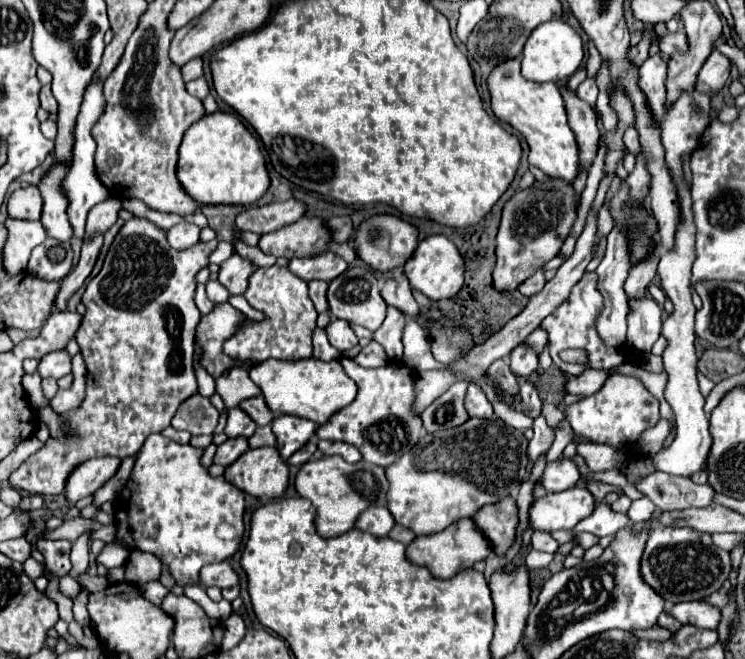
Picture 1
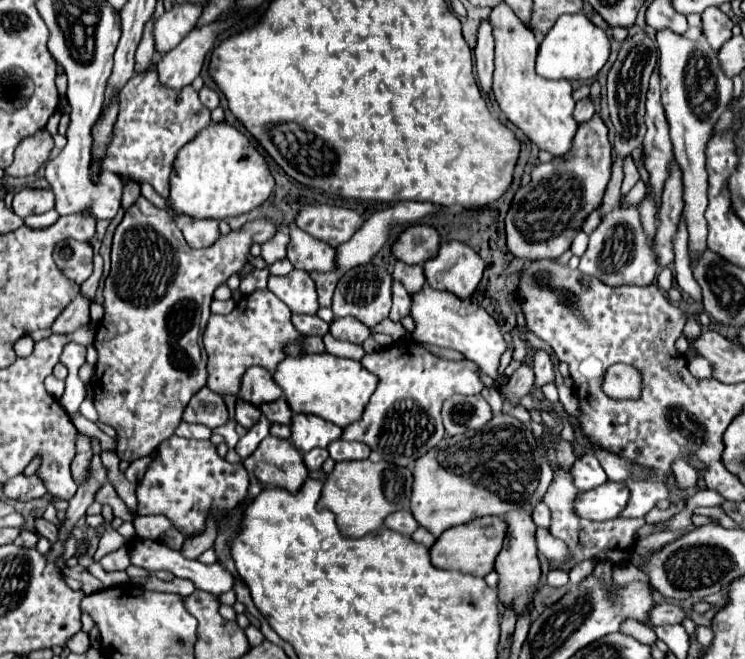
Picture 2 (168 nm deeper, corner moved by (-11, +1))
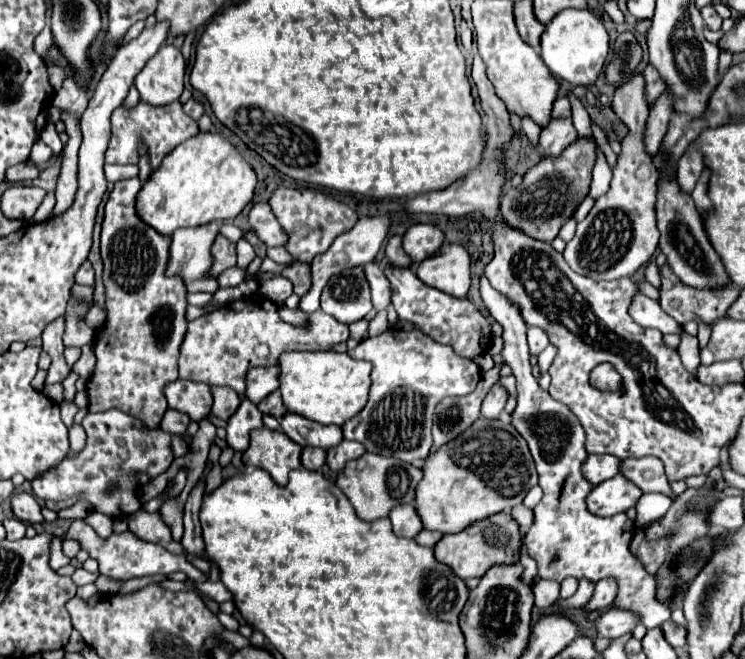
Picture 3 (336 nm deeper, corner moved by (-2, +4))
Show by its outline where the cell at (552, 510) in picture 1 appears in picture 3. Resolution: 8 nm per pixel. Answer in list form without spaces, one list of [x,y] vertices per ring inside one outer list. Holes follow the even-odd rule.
[[[618,474],[594,486],[590,496],[586,498],[586,504],[596,516],[614,516],[626,512],[628,508],[634,508],[640,496],[642,490],[634,482]]]

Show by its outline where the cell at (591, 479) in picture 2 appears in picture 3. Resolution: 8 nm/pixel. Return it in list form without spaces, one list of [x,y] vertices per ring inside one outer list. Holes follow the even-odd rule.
[[[608,454],[588,456],[586,466],[582,468],[582,472],[596,486],[596,484],[616,476],[620,472],[620,464],[622,464],[622,458],[618,458],[618,456],[608,456]]]

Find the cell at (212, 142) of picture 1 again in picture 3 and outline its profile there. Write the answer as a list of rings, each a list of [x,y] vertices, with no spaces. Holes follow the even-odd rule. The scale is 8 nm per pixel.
[[[198,134],[180,146],[176,146],[158,166],[158,172],[152,172],[146,184],[140,188],[136,196],[136,214],[138,218],[154,228],[162,236],[172,236],[178,228],[188,226],[202,226],[210,222],[230,222],[234,220],[244,206],[252,200],[256,188],[256,174],[250,168],[250,164],[236,152],[236,148],[226,142],[220,134]]]

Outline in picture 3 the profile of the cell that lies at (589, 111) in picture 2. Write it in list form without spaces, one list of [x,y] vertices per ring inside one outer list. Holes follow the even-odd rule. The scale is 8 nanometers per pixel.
[[[570,118],[554,120],[552,124],[548,124],[542,130],[540,140],[538,140],[538,152],[540,152],[542,158],[560,156],[562,150],[566,146],[570,146],[576,138],[578,138],[578,134],[576,134],[576,128],[574,128]]]

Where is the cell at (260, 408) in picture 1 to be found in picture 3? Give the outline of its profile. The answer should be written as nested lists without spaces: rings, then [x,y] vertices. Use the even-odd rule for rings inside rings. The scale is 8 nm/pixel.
[[[272,392],[270,396],[266,396],[262,402],[258,402],[258,408],[262,414],[270,414],[274,416],[276,420],[280,420],[284,414],[286,414],[286,408],[282,404],[282,398],[280,398],[280,392]]]

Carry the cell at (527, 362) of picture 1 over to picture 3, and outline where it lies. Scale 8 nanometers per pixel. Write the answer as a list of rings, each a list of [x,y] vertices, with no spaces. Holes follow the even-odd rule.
[[[494,386],[482,402],[480,416],[486,420],[496,420],[500,416],[500,412],[504,410],[504,404],[506,404],[506,390],[502,386]]]

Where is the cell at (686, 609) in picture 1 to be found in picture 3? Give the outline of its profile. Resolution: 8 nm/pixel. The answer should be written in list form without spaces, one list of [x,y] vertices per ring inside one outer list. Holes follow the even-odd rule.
[[[606,610],[594,620],[596,634],[604,638],[624,636],[626,632],[632,632],[636,624],[638,622],[634,620],[634,616],[630,616],[628,612],[618,612],[618,610]]]

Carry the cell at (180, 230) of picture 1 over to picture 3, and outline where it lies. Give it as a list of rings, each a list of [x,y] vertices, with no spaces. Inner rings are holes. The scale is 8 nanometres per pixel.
[[[206,224],[202,228],[180,228],[172,236],[166,276],[180,276],[186,282],[210,278],[210,248],[216,234],[218,224]]]

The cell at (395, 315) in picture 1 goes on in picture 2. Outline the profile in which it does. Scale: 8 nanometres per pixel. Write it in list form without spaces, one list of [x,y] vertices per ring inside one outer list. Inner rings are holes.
[[[393,281],[393,307],[391,307],[391,319],[401,321],[411,311],[411,295],[403,289],[401,283]]]

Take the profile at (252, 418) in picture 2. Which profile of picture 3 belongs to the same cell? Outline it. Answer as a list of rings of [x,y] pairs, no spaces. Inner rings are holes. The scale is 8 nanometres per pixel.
[[[212,386],[212,414],[216,418],[228,420],[230,412],[234,412],[234,408],[238,408],[240,398],[236,396],[236,392],[232,388],[222,388],[222,386]]]

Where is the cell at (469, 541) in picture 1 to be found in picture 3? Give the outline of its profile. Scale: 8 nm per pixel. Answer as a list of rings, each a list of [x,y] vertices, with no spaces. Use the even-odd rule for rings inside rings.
[[[498,512],[494,516],[470,524],[458,534],[444,534],[434,546],[434,554],[440,562],[448,564],[462,580],[466,580],[484,576],[486,570],[496,564],[516,564],[520,558],[520,546],[522,546],[522,532],[518,522],[510,514]]]

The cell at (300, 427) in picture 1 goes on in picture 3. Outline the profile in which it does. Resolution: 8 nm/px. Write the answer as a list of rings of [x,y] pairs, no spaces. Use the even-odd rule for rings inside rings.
[[[290,412],[282,418],[280,426],[284,434],[300,446],[320,446],[328,450],[344,440],[340,426],[324,426]]]

